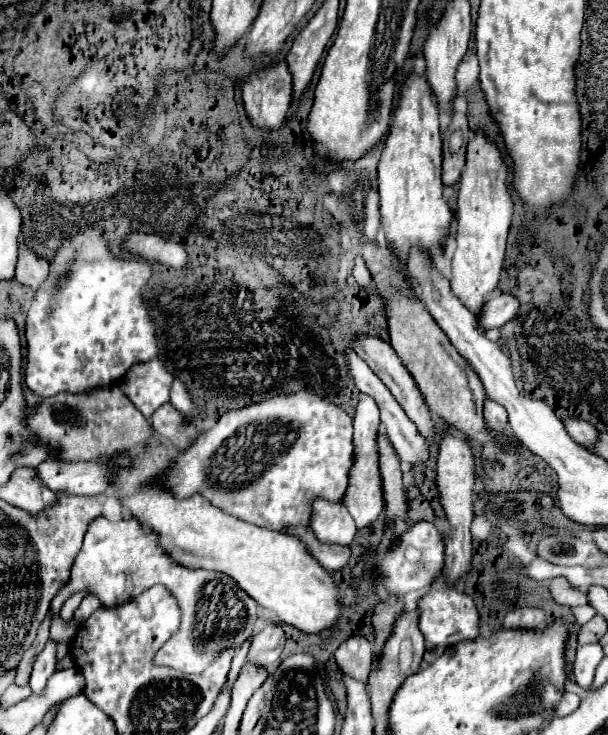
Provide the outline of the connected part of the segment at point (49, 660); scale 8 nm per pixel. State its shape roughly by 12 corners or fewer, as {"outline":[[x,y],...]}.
{"outline":[[48,641],[36,657],[30,689],[42,695],[56,671],[56,643]]}

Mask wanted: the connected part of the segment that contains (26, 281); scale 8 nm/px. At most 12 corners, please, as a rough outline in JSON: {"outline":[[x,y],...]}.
{"outline":[[24,247],[20,259],[16,281],[40,289],[48,279],[48,261]]}

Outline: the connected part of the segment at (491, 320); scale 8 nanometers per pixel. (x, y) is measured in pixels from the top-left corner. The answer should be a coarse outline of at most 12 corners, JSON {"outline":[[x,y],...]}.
{"outline":[[512,295],[488,299],[484,317],[484,329],[500,329],[516,317],[520,301]]}

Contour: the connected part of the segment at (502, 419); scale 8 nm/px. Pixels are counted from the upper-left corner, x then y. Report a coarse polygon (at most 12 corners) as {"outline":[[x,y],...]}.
{"outline":[[484,401],[484,419],[496,433],[508,423],[508,413],[500,403]]}

